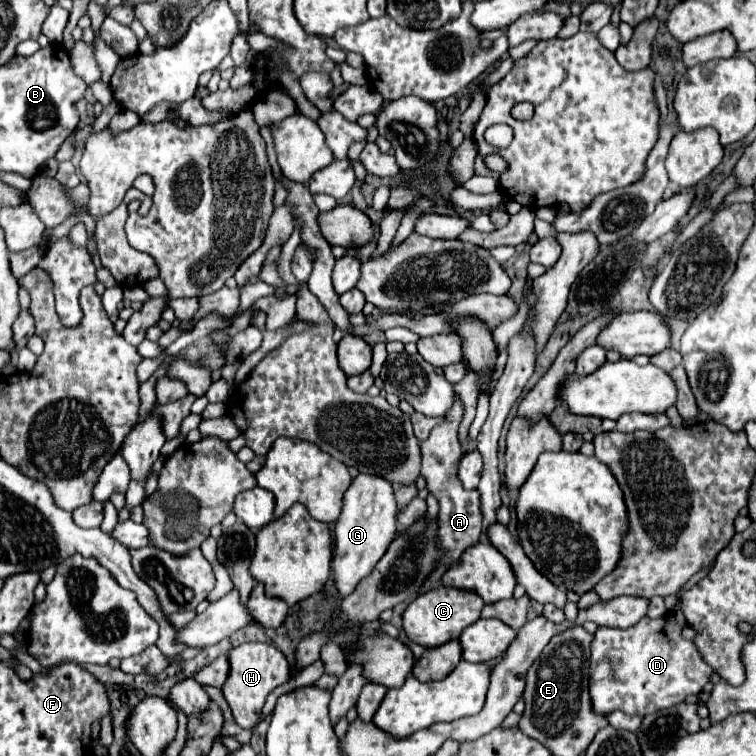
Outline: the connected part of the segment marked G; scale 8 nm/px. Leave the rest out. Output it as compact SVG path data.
M360 472L344 494L344 508L334 528L336 554L332 560L332 570L336 574L336 588L342 596L348 596L356 584L374 570L376 562L394 540L396 528L396 498L392 482L376 474Z

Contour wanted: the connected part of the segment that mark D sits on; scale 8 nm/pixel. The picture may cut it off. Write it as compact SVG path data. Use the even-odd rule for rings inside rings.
M666 612L662 618L646 616L626 630L598 628L592 640L590 662L590 696L594 710L598 714L622 710L626 714L646 716L670 708L686 700L686 696L700 694L714 670L704 662L694 642L682 638L682 628L672 612Z

